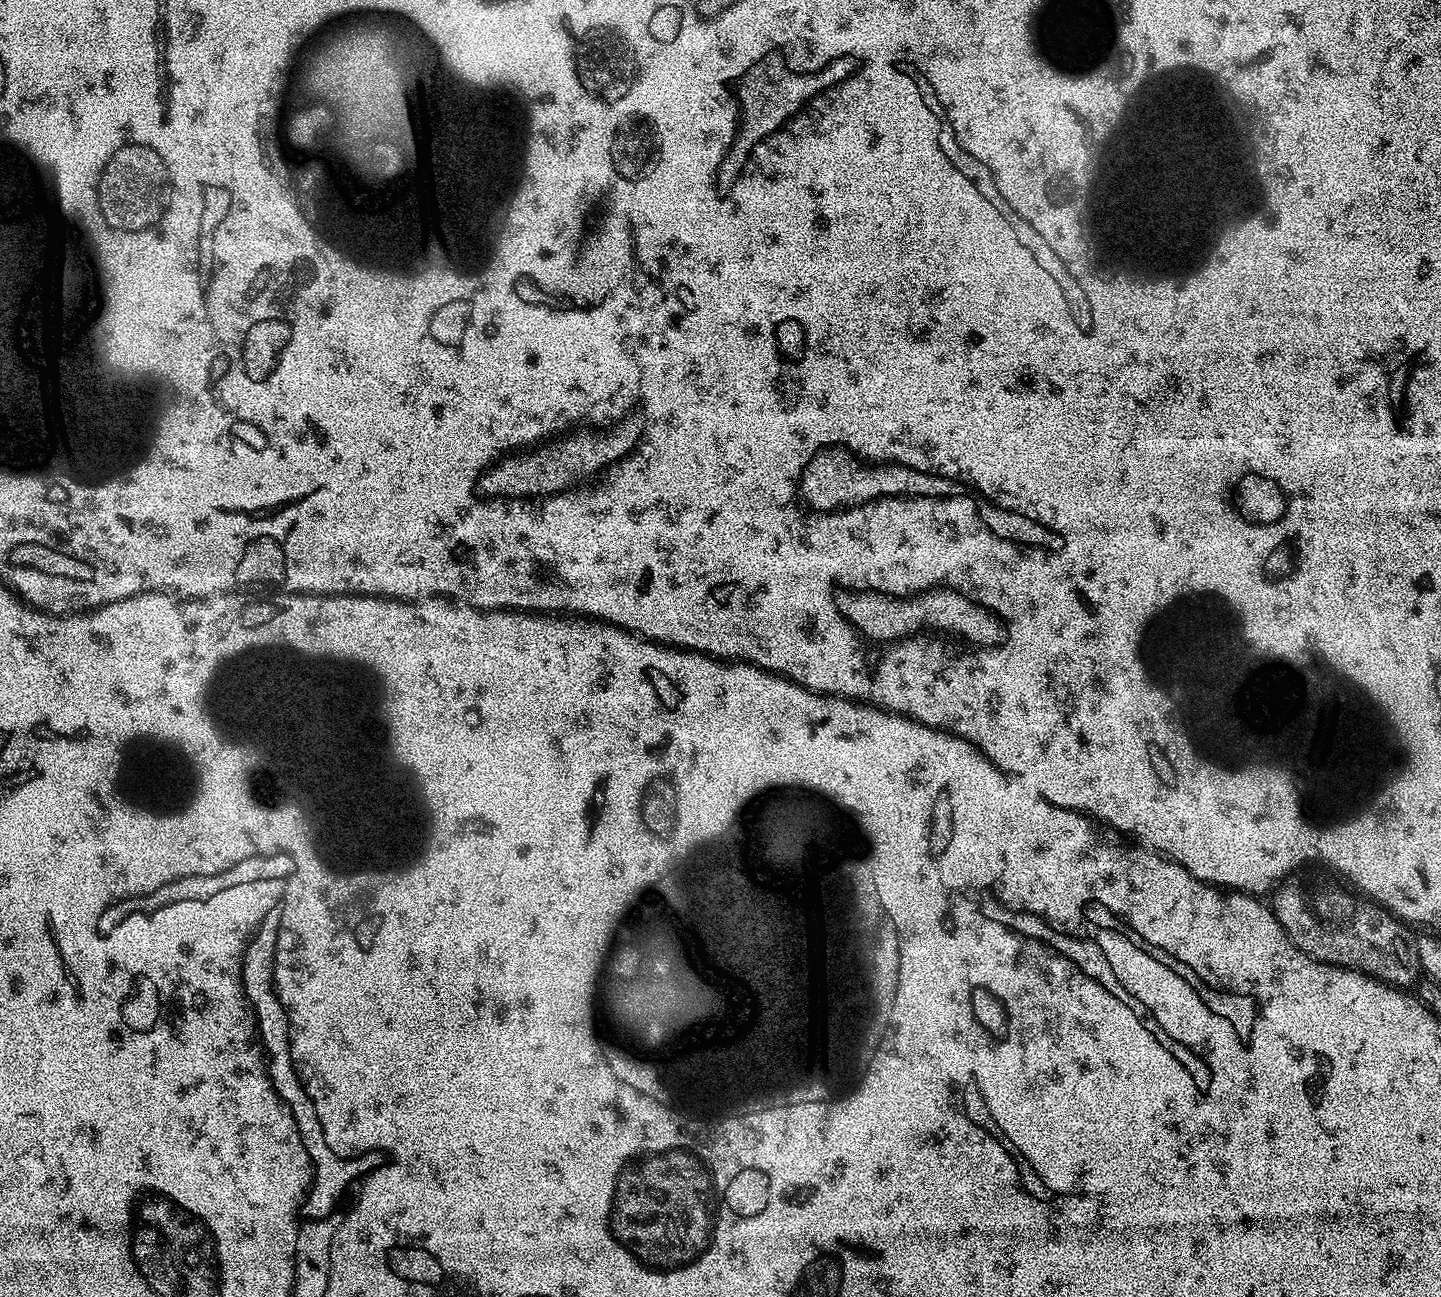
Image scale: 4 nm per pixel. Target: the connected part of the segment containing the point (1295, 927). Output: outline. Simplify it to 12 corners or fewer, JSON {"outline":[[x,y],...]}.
{"outline":[[1340,888],[1271,893],[1297,948],[1411,989],[1405,925]]}

